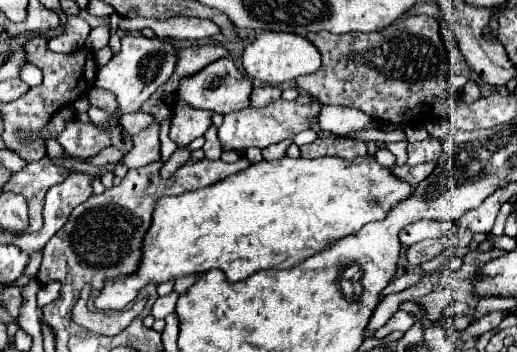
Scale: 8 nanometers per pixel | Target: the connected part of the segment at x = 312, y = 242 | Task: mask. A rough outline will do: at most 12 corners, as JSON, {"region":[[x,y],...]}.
{"region":[[369,154],[261,160],[161,198],[137,274],[297,266],[415,188]]}

